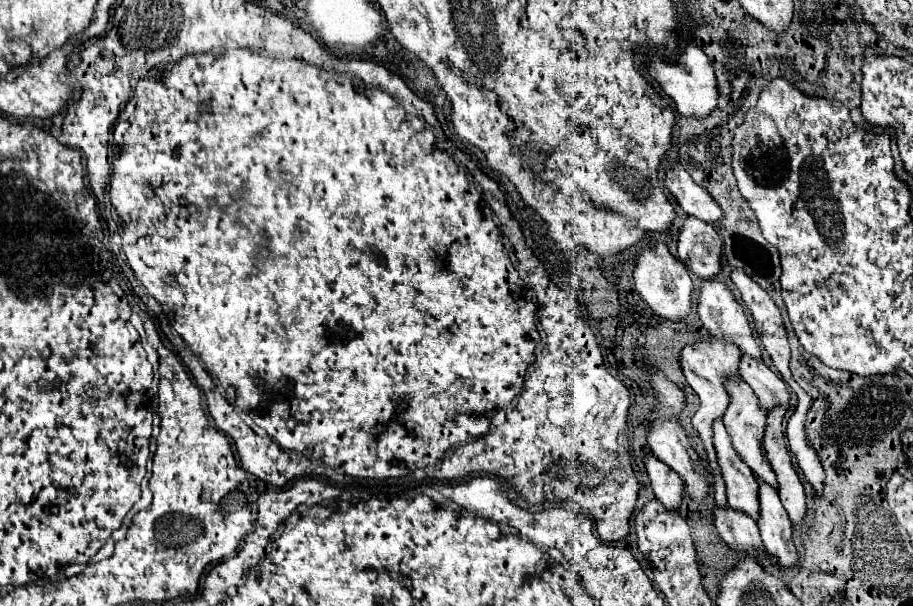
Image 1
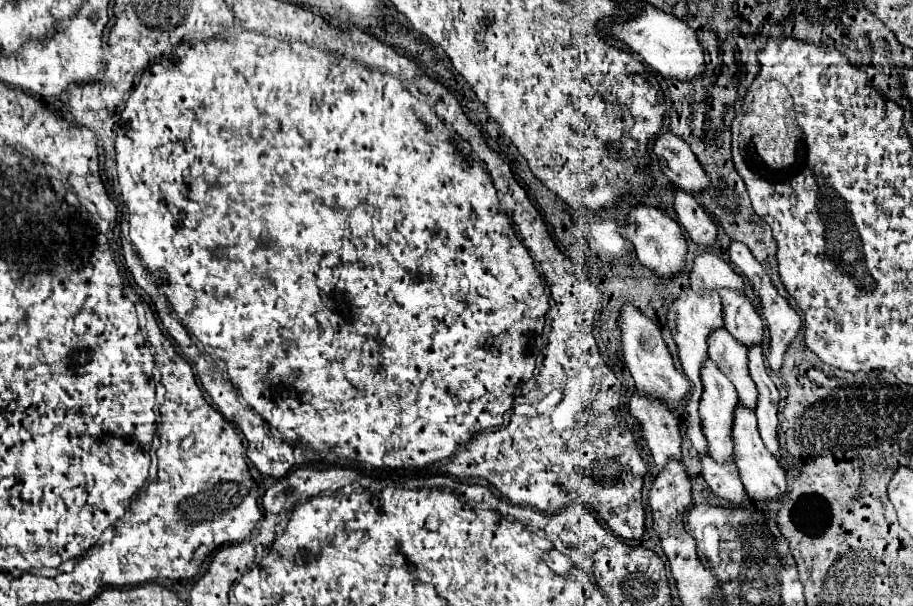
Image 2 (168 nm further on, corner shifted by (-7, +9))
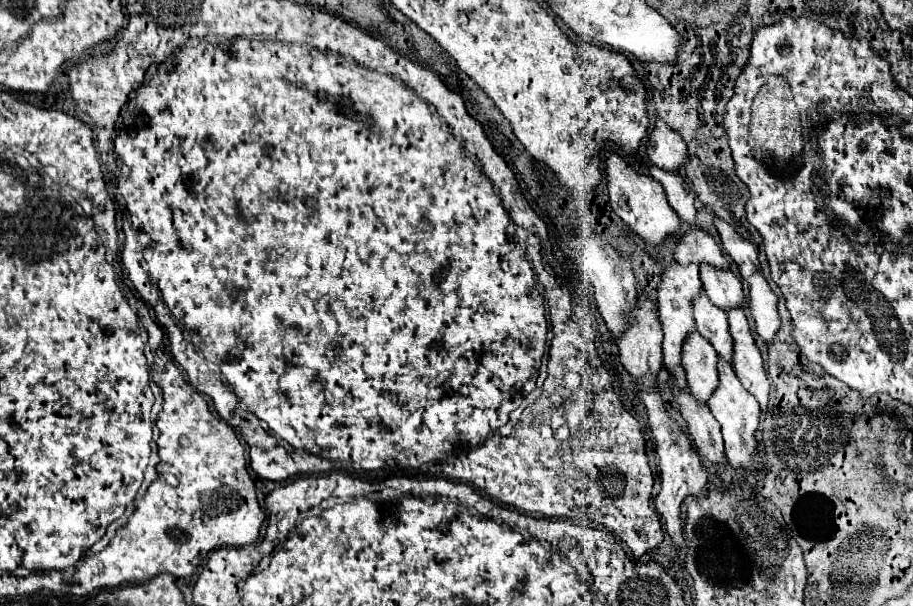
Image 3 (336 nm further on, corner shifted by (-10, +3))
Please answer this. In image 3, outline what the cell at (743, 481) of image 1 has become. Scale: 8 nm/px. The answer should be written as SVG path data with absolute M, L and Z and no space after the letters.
M693 333L693 337L685 341L685 373L689 391L701 405L709 403L719 385L717 359L717 351L699 333Z

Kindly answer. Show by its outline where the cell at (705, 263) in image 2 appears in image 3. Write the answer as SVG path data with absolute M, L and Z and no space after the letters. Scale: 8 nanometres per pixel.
M691 227L679 239L679 243L675 247L675 261L681 265L707 263L715 269L729 269L729 259L721 253L715 239L699 227Z

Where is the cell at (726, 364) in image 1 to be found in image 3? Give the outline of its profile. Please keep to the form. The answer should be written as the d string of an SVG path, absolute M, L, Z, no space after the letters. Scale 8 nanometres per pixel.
M671 263L665 273L663 273L663 281L659 283L659 321L663 325L663 365L665 369L671 369L671 373L677 377L677 385L681 391L687 391L687 377L685 377L685 369L681 363L681 345L685 343L685 339L697 329L695 317L693 317L693 301L703 293L703 281L699 277L699 269L695 265L679 265L679 263Z

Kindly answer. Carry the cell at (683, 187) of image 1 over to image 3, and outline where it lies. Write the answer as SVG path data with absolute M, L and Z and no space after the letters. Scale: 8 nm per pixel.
M657 119L649 135L647 155L653 165L671 173L679 173L689 163L689 149L683 137L677 131L669 129L663 119Z

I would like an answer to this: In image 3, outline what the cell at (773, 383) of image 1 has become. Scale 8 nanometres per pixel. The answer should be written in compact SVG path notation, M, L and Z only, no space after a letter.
M701 269L701 281L705 281L705 293L711 299L711 303L723 309L725 313L733 309L743 309L743 285L733 275L733 271L721 273L719 269Z

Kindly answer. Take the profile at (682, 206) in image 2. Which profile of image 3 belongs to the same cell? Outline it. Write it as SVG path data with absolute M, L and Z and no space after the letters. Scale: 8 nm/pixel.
M651 167L651 177L655 181L659 181L667 193L667 201L673 207L673 211L679 215L679 219L687 225L697 225L695 221L695 193L691 189L691 185L687 183L687 179L679 173L665 173L663 169Z

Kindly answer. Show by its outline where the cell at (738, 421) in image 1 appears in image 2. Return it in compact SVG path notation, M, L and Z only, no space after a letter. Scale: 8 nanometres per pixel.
M722 327L722 331L712 331L708 339L708 357L718 363L722 373L734 383L742 405L754 411L758 391L746 369L746 347Z

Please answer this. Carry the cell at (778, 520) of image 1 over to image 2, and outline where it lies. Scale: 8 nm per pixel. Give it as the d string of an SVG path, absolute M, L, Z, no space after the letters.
M742 403L736 405L734 409L734 423L732 423L732 443L734 443L734 461L740 471L740 481L746 489L746 493L752 499L776 499L786 491L786 475L780 463L766 451L766 445L762 443L758 435L758 425L756 425L756 415L754 411L746 411Z

